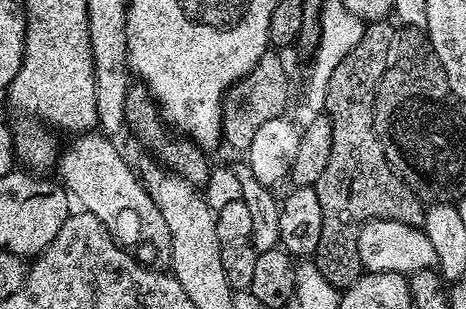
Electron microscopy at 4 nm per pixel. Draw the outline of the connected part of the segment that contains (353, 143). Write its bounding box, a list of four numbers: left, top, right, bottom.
[314,18,425,290]

